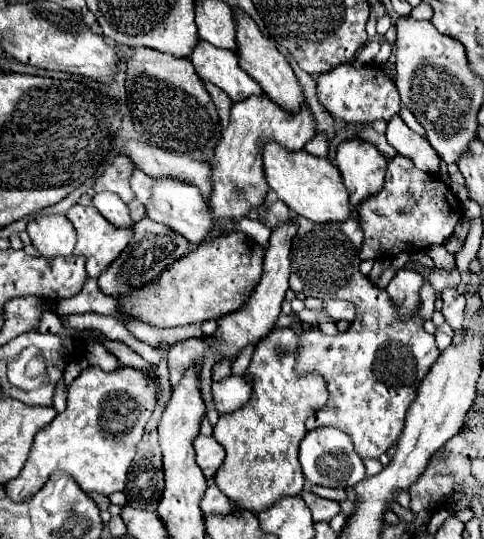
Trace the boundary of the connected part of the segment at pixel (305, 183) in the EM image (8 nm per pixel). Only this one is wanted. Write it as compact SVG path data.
M276 142L264 148L264 174L276 196L298 216L312 222L344 222L352 214L350 196L338 168L328 158L318 158L306 150L288 152Z

